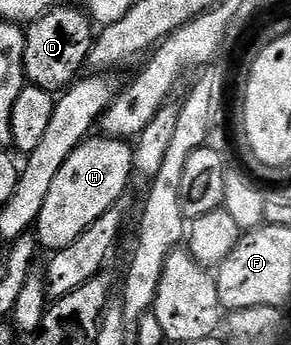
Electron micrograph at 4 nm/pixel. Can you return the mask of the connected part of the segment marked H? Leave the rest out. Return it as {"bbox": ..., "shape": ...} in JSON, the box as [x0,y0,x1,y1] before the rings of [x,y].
{"bbox":[33,137,135,252],"shape":[[[88,137],[61,164],[61,172],[57,172],[57,180],[53,180],[53,188],[49,188],[49,196],[41,204],[33,230],[44,251],[54,252],[73,244],[93,220],[105,216],[128,193],[127,181],[133,178],[135,165],[132,147],[122,138],[95,137]]]}

